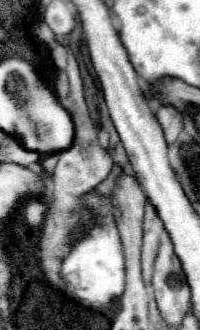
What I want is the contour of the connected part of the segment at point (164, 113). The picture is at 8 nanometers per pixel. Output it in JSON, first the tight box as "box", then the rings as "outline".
{"box":[156,107,182,147],"outline":[[[160,107],[156,111],[156,119],[164,131],[164,139],[166,139],[168,147],[172,147],[178,141],[176,135],[180,135],[180,131],[182,131],[182,117],[178,117],[178,113],[174,113],[174,109],[170,109],[170,107]]]}

